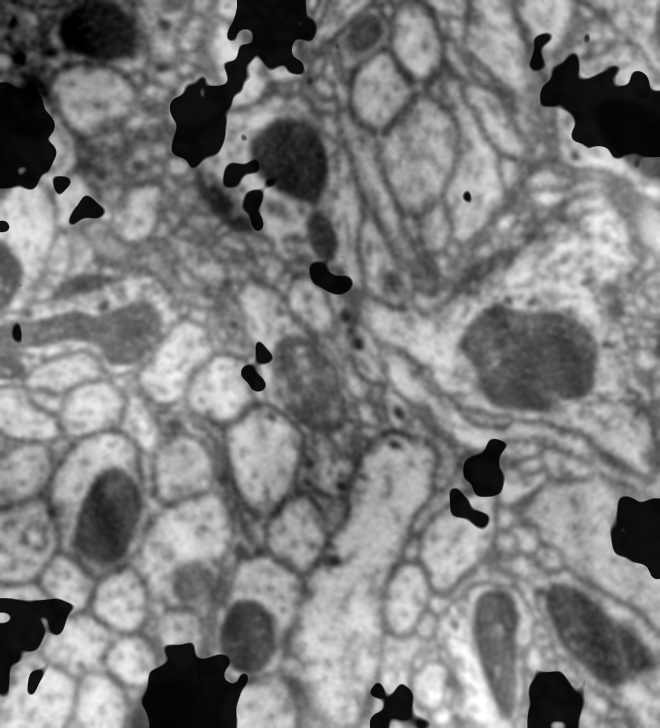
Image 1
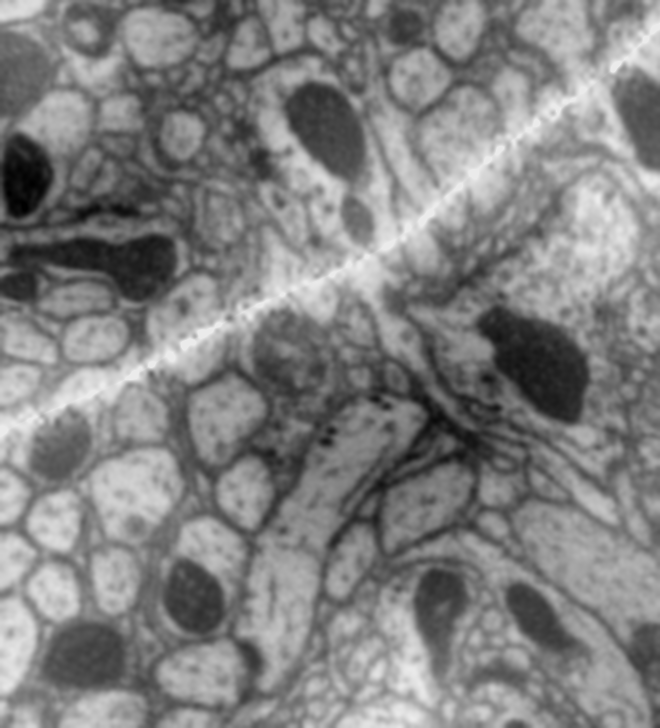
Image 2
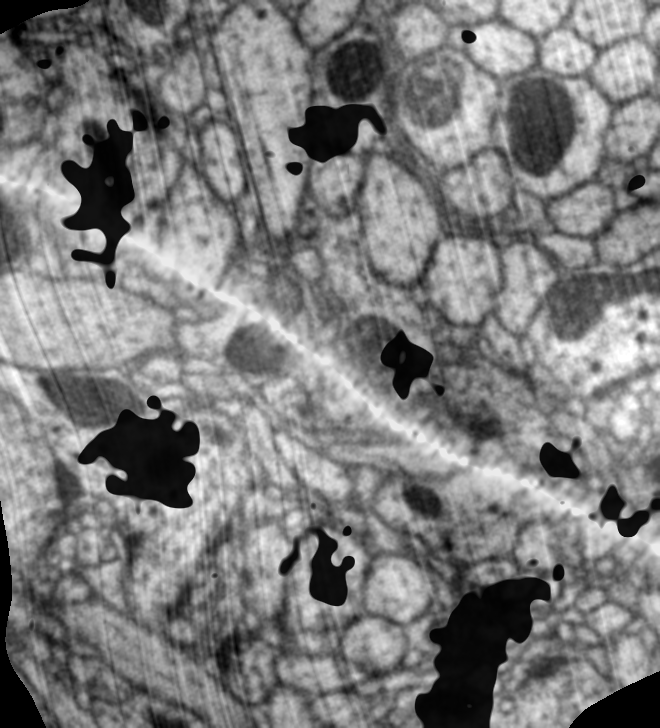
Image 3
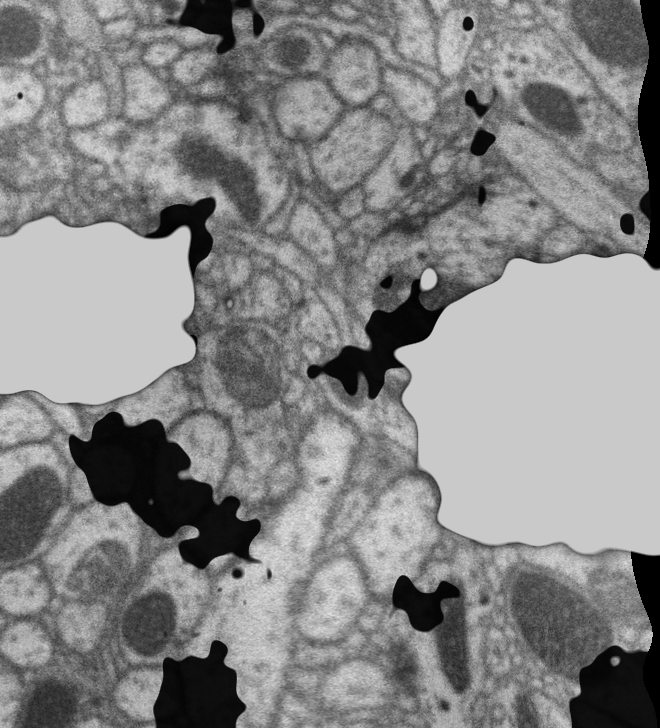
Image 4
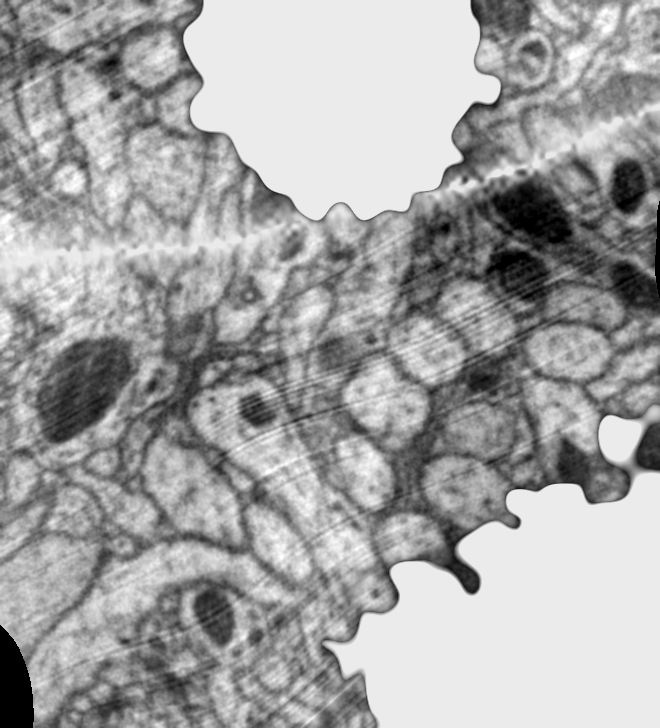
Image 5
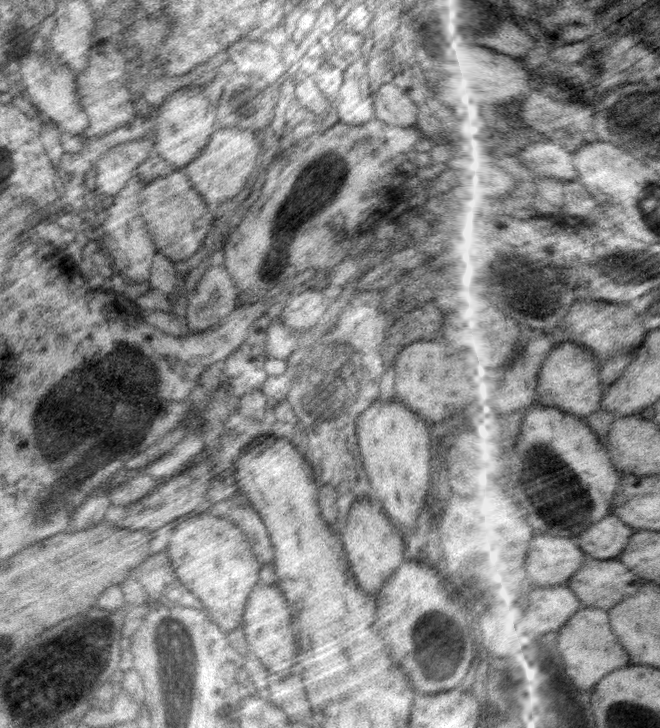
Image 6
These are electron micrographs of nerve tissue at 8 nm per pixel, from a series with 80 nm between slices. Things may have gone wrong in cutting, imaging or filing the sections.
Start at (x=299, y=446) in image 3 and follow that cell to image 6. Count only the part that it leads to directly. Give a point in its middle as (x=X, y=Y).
(x=216, y=296)

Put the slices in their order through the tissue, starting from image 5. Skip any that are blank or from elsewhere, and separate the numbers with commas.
5, 2, 1, 6, 4, 3

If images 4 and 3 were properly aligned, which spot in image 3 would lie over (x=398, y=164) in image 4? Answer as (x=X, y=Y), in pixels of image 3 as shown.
(x=266, y=597)

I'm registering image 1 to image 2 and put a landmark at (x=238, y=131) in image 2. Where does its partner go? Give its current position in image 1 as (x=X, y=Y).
(x=200, y=185)

